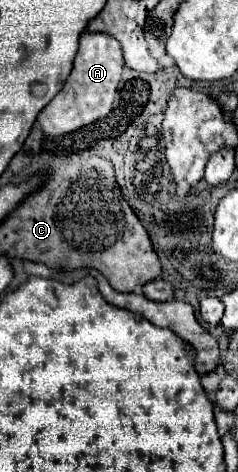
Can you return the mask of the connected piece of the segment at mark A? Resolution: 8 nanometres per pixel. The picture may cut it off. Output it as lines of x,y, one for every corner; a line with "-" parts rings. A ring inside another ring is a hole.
83,33
69,79
65,81
63,89
55,95
55,99
37,117
45,135
59,137
105,117
111,111
115,93
118,95
117,87
122,88
119,83
121,69
123,53
117,39
109,37
107,33

